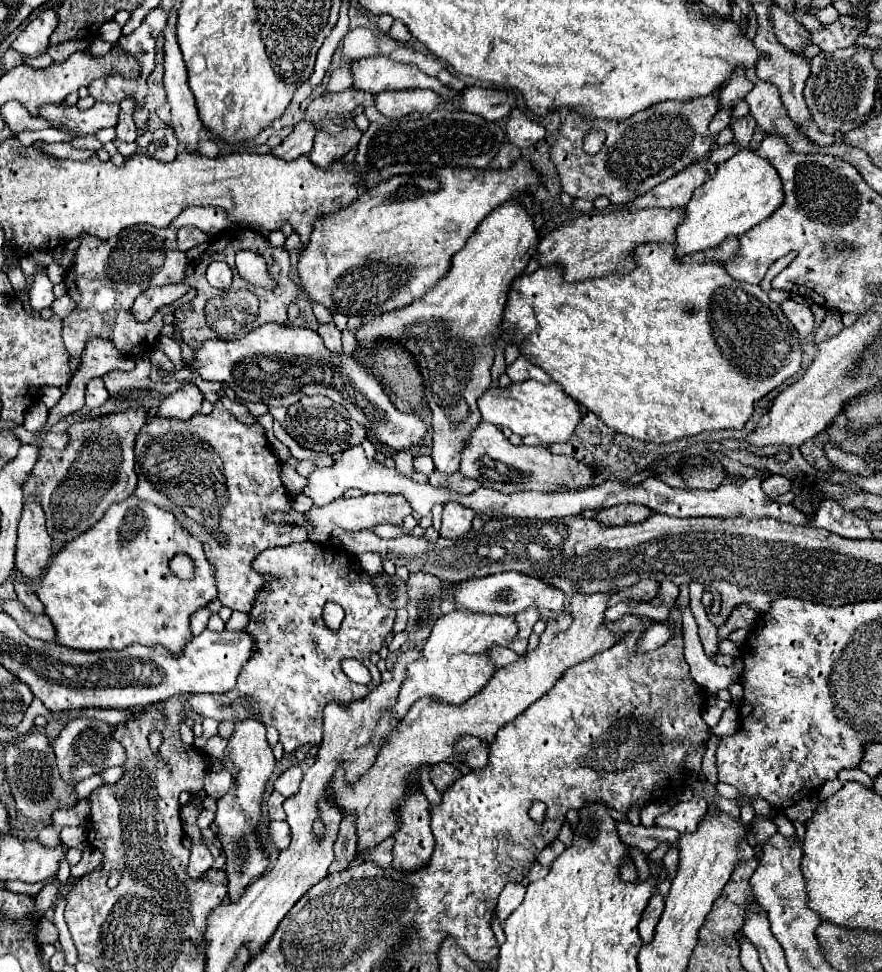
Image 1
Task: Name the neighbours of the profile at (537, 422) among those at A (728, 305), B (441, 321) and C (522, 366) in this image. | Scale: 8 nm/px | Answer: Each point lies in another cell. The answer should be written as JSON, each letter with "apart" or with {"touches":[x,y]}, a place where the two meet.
{"A":{"touches":[566,392]},"B":{"touches":[477,403]},"C":{"touches":[533,380]}}

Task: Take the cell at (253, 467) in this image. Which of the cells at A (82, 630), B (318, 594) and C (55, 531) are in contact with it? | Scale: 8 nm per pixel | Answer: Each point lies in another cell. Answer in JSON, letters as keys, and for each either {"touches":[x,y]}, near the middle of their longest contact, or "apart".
{"A":{"touches":[188,531]},"B":{"touches":[266,574]},"C":{"touches":[135,455]}}

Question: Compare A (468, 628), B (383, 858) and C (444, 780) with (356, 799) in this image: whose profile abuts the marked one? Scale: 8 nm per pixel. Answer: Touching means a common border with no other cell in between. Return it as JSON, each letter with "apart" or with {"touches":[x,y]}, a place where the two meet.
{"A":{"touches":[446,702]},"B":{"touches":[374,846]},"C":{"touches":[438,762]}}

